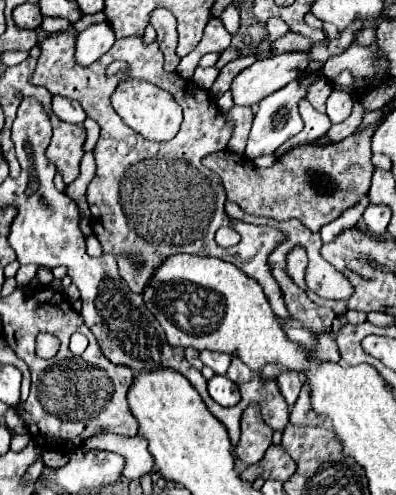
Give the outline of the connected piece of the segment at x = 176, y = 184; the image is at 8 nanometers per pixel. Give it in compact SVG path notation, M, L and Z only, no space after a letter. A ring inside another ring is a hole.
M73 30L47 34L39 42L41 54L37 58L37 68L35 68L33 76L29 78L29 84L43 86L53 96L67 96L67 98L73 98L73 100L81 102L81 106L87 112L87 116L93 118L101 126L101 138L99 138L99 142L97 142L97 146L93 150L97 172L95 172L95 178L91 180L89 188L87 188L87 202L89 202L89 210L91 210L91 226L93 226L93 232L95 232L97 240L103 246L103 252L119 256L119 274L127 282L127 286L131 286L131 292L143 294L143 288L149 284L151 276L155 274L155 264L167 260L167 256L175 256L175 254L213 256L213 258L221 258L225 262L235 264L241 272L245 272L255 282L259 282L263 286L263 292L265 292L265 296L267 296L267 300L271 304L271 310L275 312L277 320L285 320L285 322L293 320L293 316L285 308L281 288L275 282L275 278L271 276L271 268L269 268L269 254L281 242L285 242L285 238L287 238L285 232L281 232L281 230L277 230L273 226L255 226L255 224L245 224L241 220L229 218L227 212L225 212L225 188L223 188L223 184L219 180L219 174L211 172L209 168L205 168L201 164L201 160L207 154L213 154L213 152L219 152L219 150L227 148L227 142L231 138L231 120L227 120L227 116L217 108L217 104L209 96L209 92L199 88L191 80L183 80L175 72L165 72L163 70L163 54L161 54L157 42L145 44L143 36L127 36L127 38L117 40L113 44L113 48L107 54L103 54L95 64L79 66L75 62L75 40L77 40L77 36L73 34ZM113 60L125 60L129 64L127 72L143 72L143 80L149 80L155 86L171 92L171 96L175 96L177 104L183 108L183 124L181 124L179 134L173 140L169 140L169 142L145 140L143 136L139 136L135 130L131 130L117 116L117 112L113 110L113 106L109 102L109 96L113 94L115 86L119 84L121 74L119 76L111 76L111 78L105 76L105 68ZM221 226L231 226L233 230L237 230L241 234L241 242L235 248L221 248L221 246L217 246L215 232ZM127 254L141 254L141 256L145 256L145 266L141 270L135 270L133 264L125 258Z

